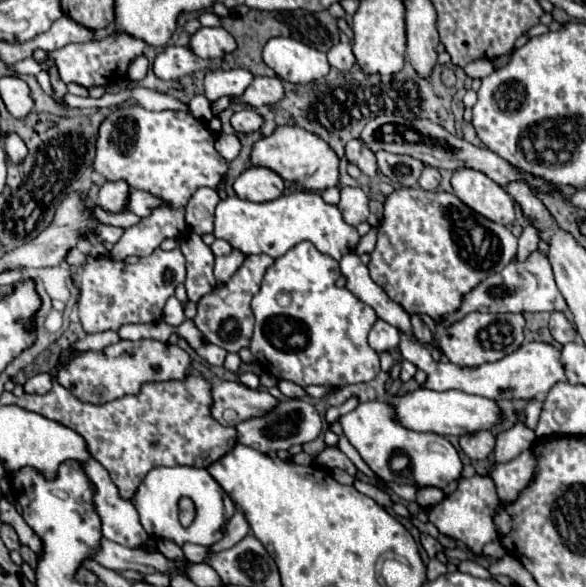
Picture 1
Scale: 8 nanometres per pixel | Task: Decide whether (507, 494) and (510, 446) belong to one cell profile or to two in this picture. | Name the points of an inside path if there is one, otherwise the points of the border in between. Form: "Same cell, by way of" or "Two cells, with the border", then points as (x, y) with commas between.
Two cells, with the border (495, 463), (503, 464), (510, 462), (510, 460), (518, 457), (519, 453), (523, 452), (523, 449), (533, 446)

